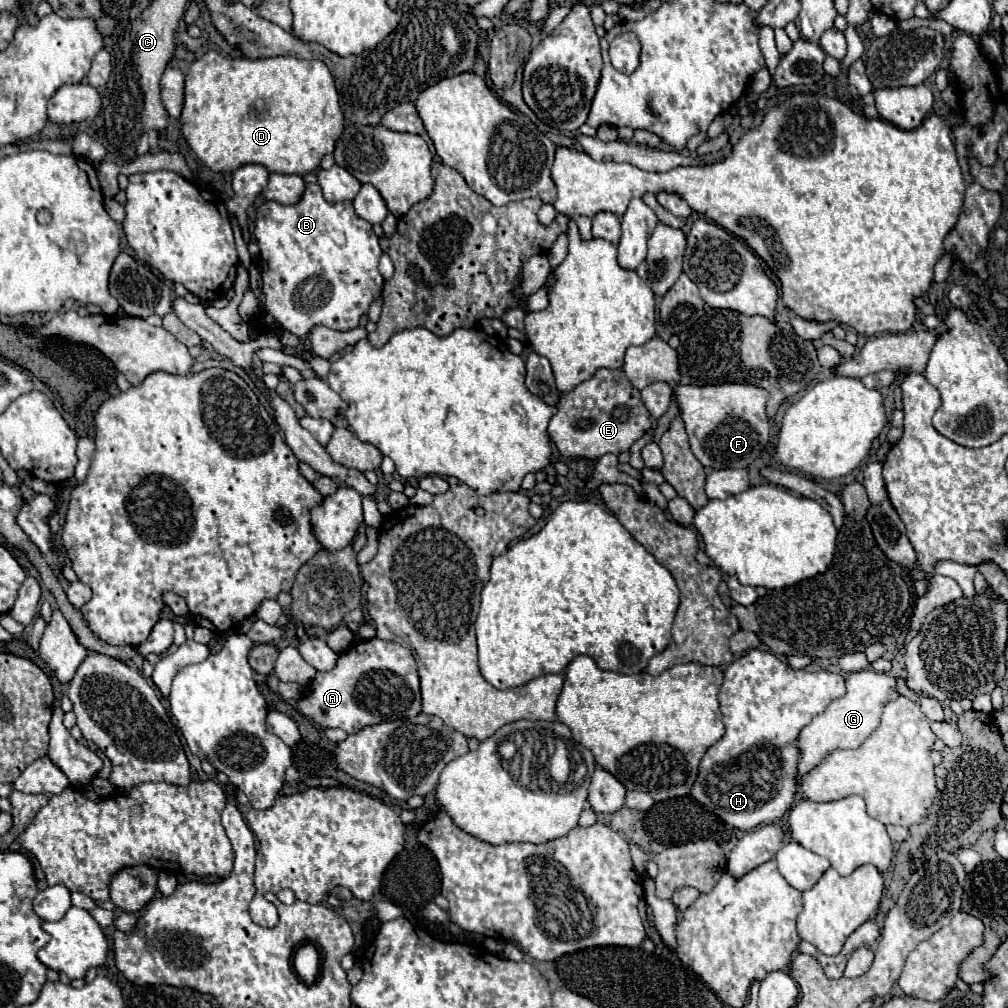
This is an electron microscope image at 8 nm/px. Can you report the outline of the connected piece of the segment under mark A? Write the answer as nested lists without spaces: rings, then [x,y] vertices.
[[[380,638],[356,642],[348,652],[338,656],[332,670],[316,674],[308,694],[300,700],[298,710],[322,728],[342,728],[348,734],[358,732],[364,726],[396,720],[396,716],[412,718],[420,714],[420,676],[412,650]]]

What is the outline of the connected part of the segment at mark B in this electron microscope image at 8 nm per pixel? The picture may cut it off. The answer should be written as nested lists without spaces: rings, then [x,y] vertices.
[[[306,184],[306,190],[300,198],[300,202],[292,204],[292,206],[282,206],[278,202],[264,202],[258,212],[256,212],[256,226],[254,226],[254,236],[256,236],[256,242],[258,242],[258,248],[260,248],[260,268],[262,268],[262,290],[264,290],[264,308],[266,312],[272,312],[272,316],[276,316],[278,324],[300,336],[300,338],[306,338],[306,334],[316,328],[316,326],[326,326],[326,328],[332,328],[332,330],[352,330],[358,326],[360,322],[360,316],[364,316],[370,308],[370,304],[380,296],[382,292],[382,284],[384,284],[384,278],[382,274],[378,272],[378,260],[382,256],[382,250],[380,250],[380,244],[378,244],[378,238],[372,230],[372,224],[368,224],[366,220],[362,220],[350,202],[336,202],[336,204],[330,204],[324,200],[322,196],[322,190],[318,184]]]

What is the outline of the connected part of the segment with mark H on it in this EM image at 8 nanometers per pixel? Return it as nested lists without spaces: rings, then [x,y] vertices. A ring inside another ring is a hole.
[[[748,650],[738,660],[734,660],[724,670],[724,684],[720,688],[718,700],[722,710],[722,720],[726,726],[726,734],[704,754],[700,762],[700,774],[692,788],[692,796],[714,810],[726,824],[738,830],[754,830],[760,824],[770,824],[776,818],[782,818],[788,808],[794,804],[794,796],[798,790],[796,784],[796,760],[798,750],[794,740],[798,732],[824,708],[844,696],[844,678],[832,672],[806,672],[794,670],[786,666],[776,654],[768,650]]]

